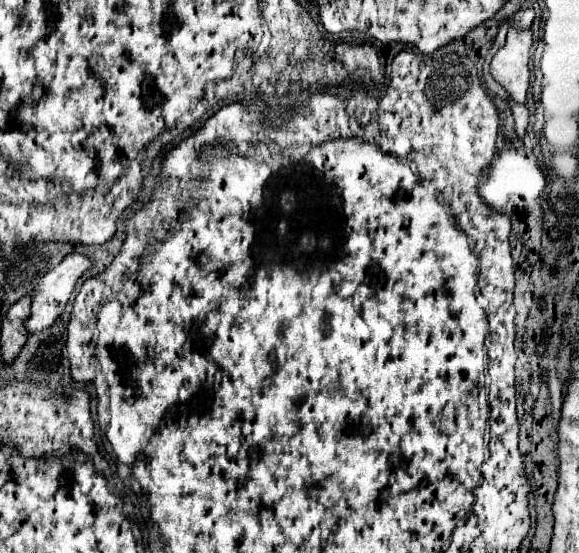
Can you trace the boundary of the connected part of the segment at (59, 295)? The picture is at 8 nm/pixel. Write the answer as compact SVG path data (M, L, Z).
M70 253L64 261L46 273L42 281L34 287L32 317L26 321L28 333L48 329L64 311L76 281L94 265L94 261L82 253Z

